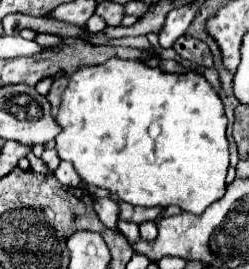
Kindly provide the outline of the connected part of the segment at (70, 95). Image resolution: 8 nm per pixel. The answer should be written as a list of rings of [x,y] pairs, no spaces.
[[[108,58],[104,64],[96,64],[96,66],[82,66],[78,68],[70,80],[68,86],[62,92],[62,100],[60,100],[60,110],[56,116],[58,126],[62,128],[62,132],[54,138],[56,142],[56,152],[60,160],[72,162],[74,170],[78,172],[78,176],[92,186],[104,188],[108,192],[118,194],[124,202],[132,204],[132,206],[170,206],[176,204],[186,212],[192,214],[202,214],[212,202],[216,202],[224,190],[226,190],[226,172],[230,166],[228,160],[228,140],[226,140],[226,114],[224,114],[224,106],[222,100],[218,98],[218,94],[214,92],[214,88],[210,86],[210,82],[194,72],[184,72],[184,74],[164,74],[158,66],[152,68],[148,66],[144,60],[122,60],[122,58]]]

